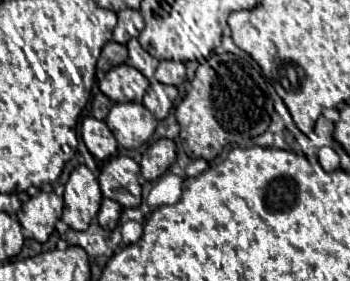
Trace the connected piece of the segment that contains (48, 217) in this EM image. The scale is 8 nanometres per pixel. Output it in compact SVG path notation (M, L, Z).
M39 192L29 198L21 210L17 212L19 224L37 240L47 242L51 232L55 230L55 222L61 218L63 198L55 192Z

